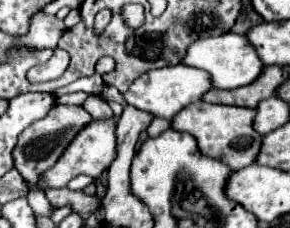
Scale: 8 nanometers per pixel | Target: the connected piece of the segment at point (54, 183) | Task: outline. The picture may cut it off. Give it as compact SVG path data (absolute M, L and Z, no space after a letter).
M116 118L106 120L106 122L92 122L92 124L88 124L88 128L84 128L74 138L74 142L70 144L70 148L66 148L66 152L60 156L60 160L48 172L44 172L44 174L38 176L36 186L40 190L46 190L46 188L64 188L78 174L86 174L86 176L98 178L104 170L108 170L108 166L112 164L112 160L116 156L114 128L116 128Z

